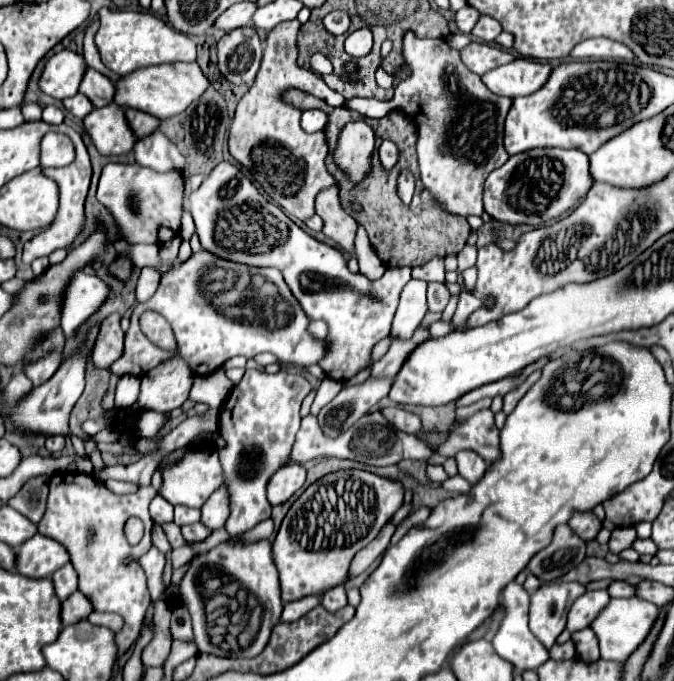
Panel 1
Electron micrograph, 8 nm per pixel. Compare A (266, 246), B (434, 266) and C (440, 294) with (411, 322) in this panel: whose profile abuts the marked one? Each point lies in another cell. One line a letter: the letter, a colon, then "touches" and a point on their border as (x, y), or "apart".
A: touches (397, 305)
B: touches (421, 279)
C: touches (426, 298)

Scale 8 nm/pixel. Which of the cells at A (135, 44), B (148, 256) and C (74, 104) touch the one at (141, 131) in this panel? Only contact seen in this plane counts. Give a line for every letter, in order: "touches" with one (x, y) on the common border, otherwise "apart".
A: apart
B: apart
C: apart

